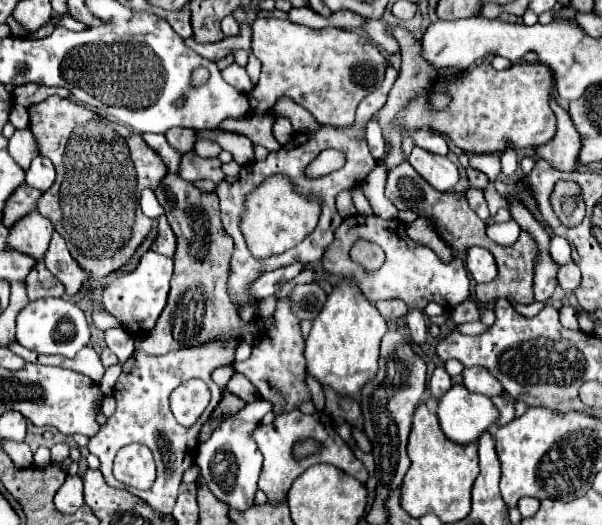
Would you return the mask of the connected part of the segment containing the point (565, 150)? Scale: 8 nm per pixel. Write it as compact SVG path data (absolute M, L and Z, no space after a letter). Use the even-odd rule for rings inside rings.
M549 98L551 110L557 116L557 132L551 138L551 142L535 148L535 156L547 160L553 168L563 172L577 170L577 154L581 150L581 136L575 130L569 112L561 108L555 98Z

